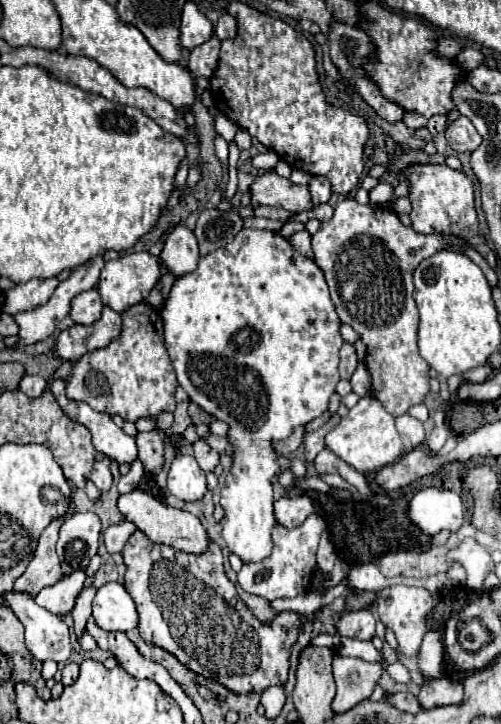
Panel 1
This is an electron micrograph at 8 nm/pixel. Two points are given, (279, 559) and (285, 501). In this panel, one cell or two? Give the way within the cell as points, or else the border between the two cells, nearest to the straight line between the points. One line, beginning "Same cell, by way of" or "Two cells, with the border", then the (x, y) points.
Two cells, with the border (277, 523), (280, 526), (284, 526), (284, 528), (297, 528), (306, 521), (306, 518), (309, 518), (312, 514), (319, 512)

